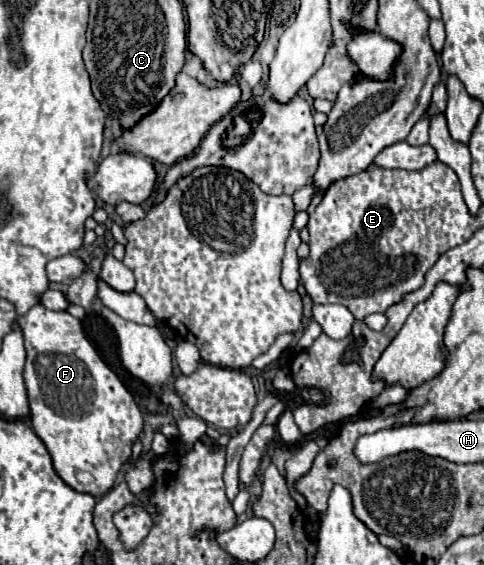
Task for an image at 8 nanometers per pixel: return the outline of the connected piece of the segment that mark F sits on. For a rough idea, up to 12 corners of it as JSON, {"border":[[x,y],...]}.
{"border":[[19,318],[31,428],[67,434],[103,496],[143,430],[81,322]]}

